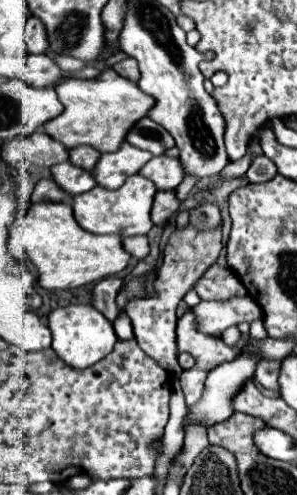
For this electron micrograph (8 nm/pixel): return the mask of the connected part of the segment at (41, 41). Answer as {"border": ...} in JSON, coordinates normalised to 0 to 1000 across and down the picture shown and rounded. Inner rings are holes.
{"border":[[[118,32],[84,53],[84,85],[91,85],[104,109],[138,109],[138,105],[152,105],[165,97],[158,61],[152,61],[145,44],[131,36],[118,36]]]}

